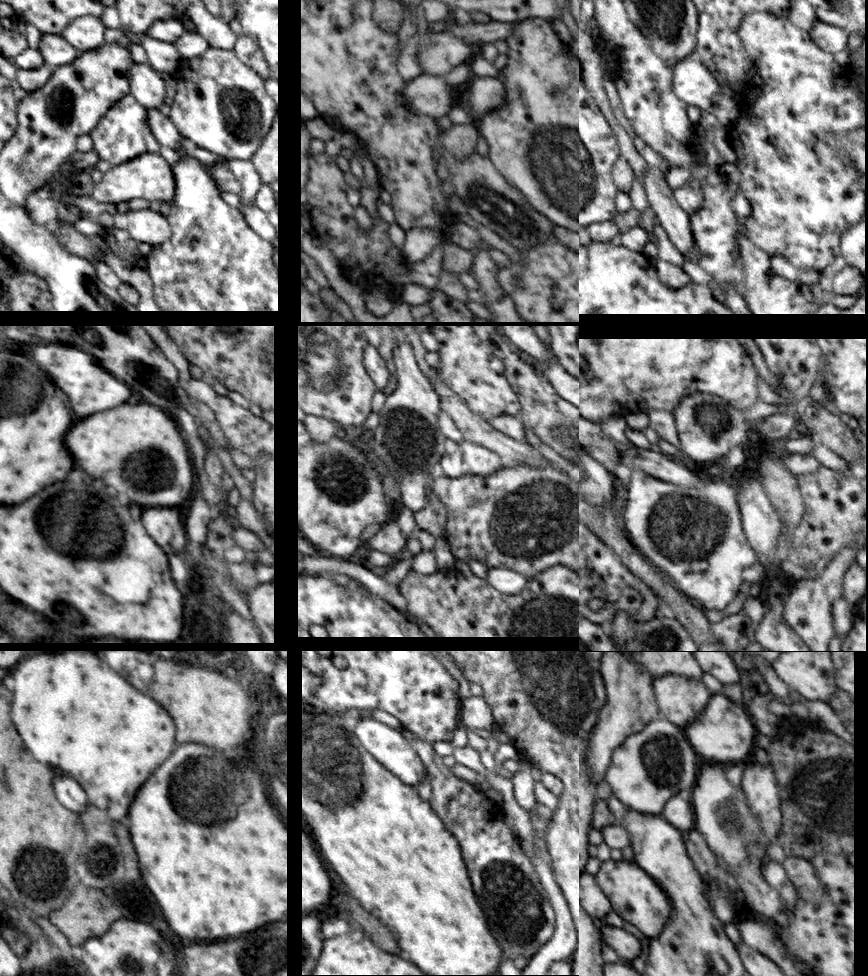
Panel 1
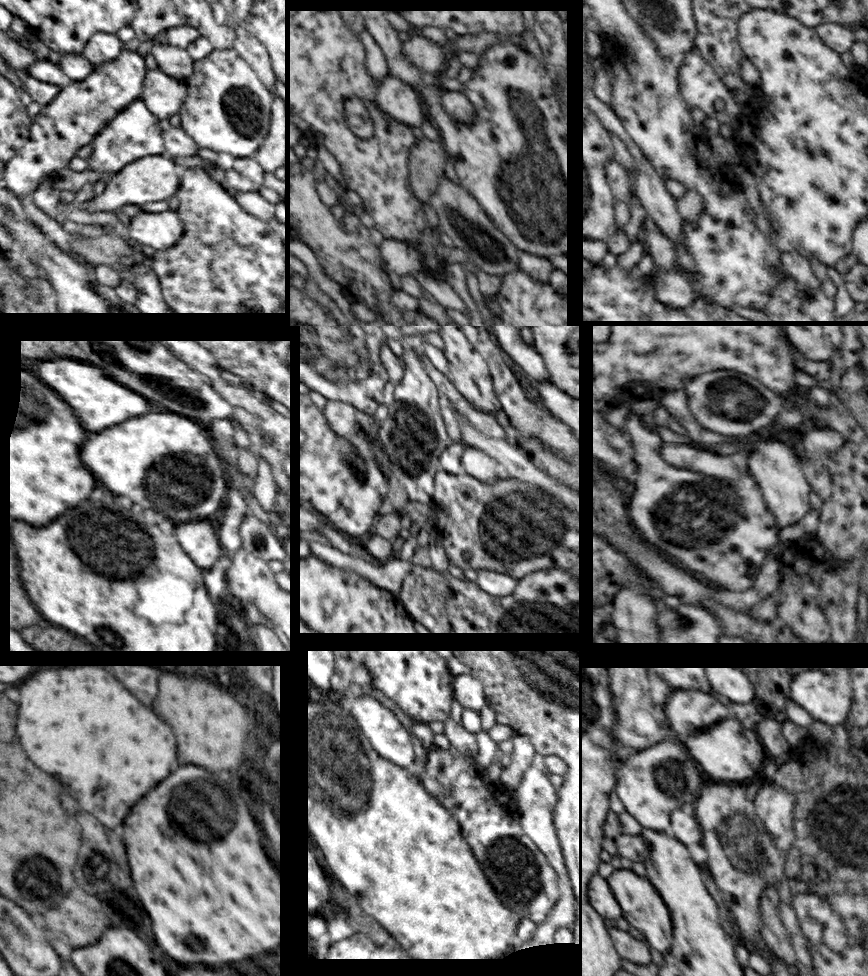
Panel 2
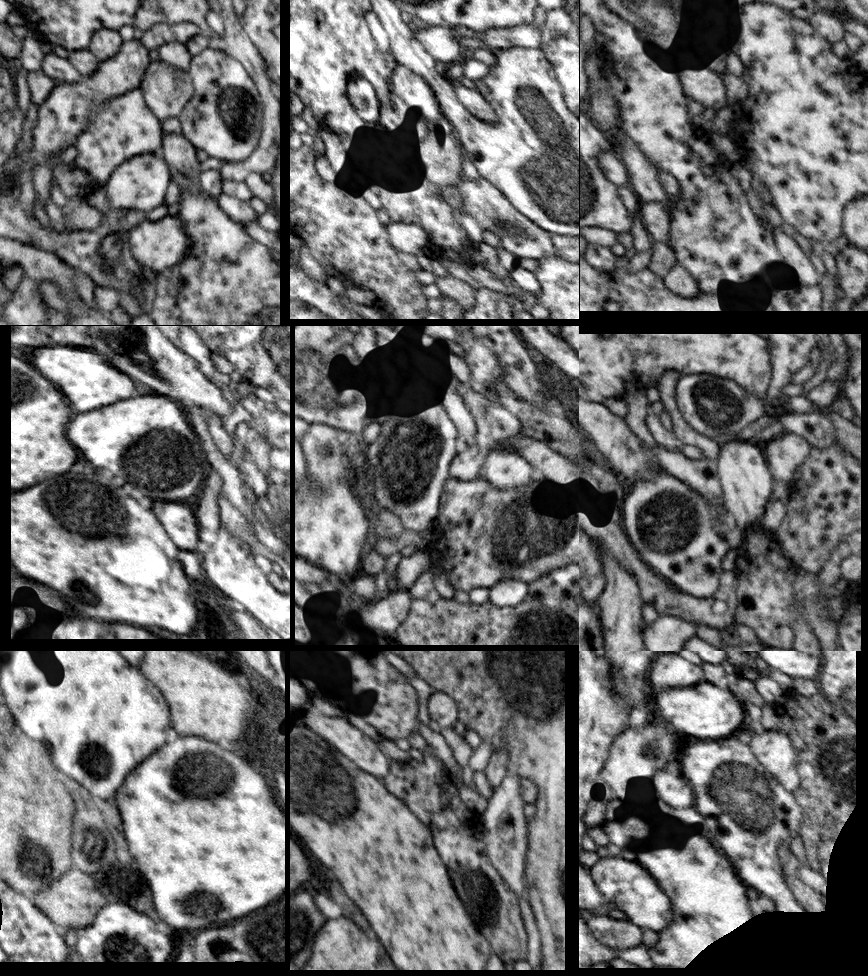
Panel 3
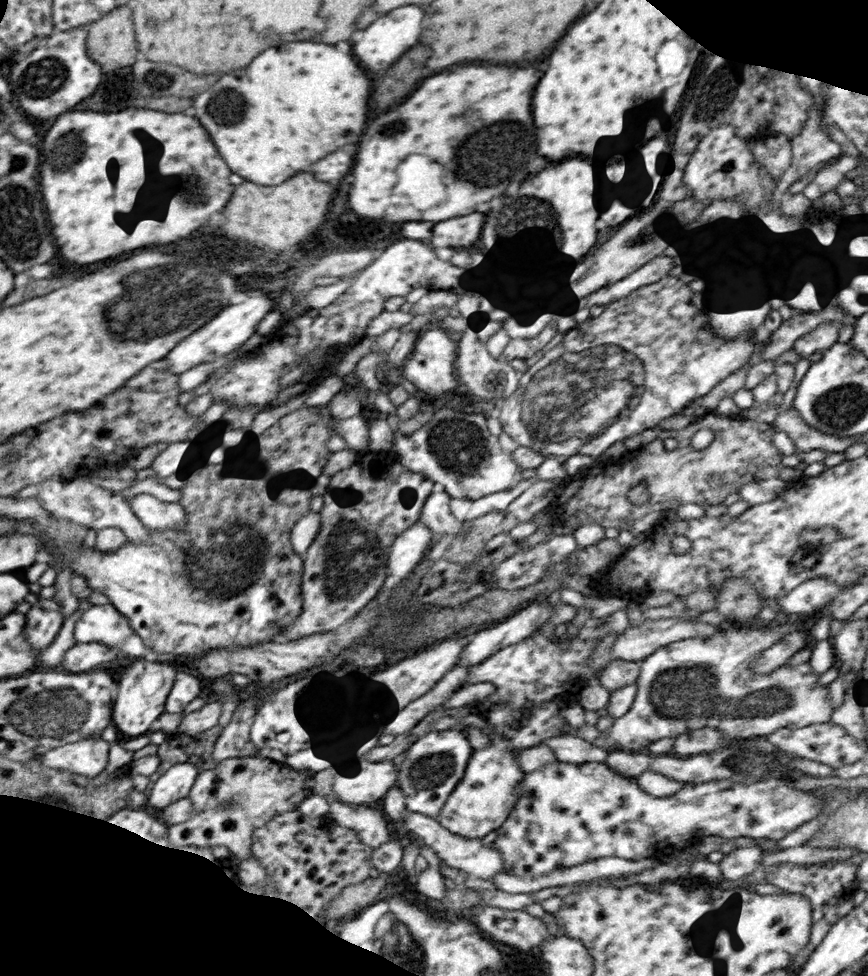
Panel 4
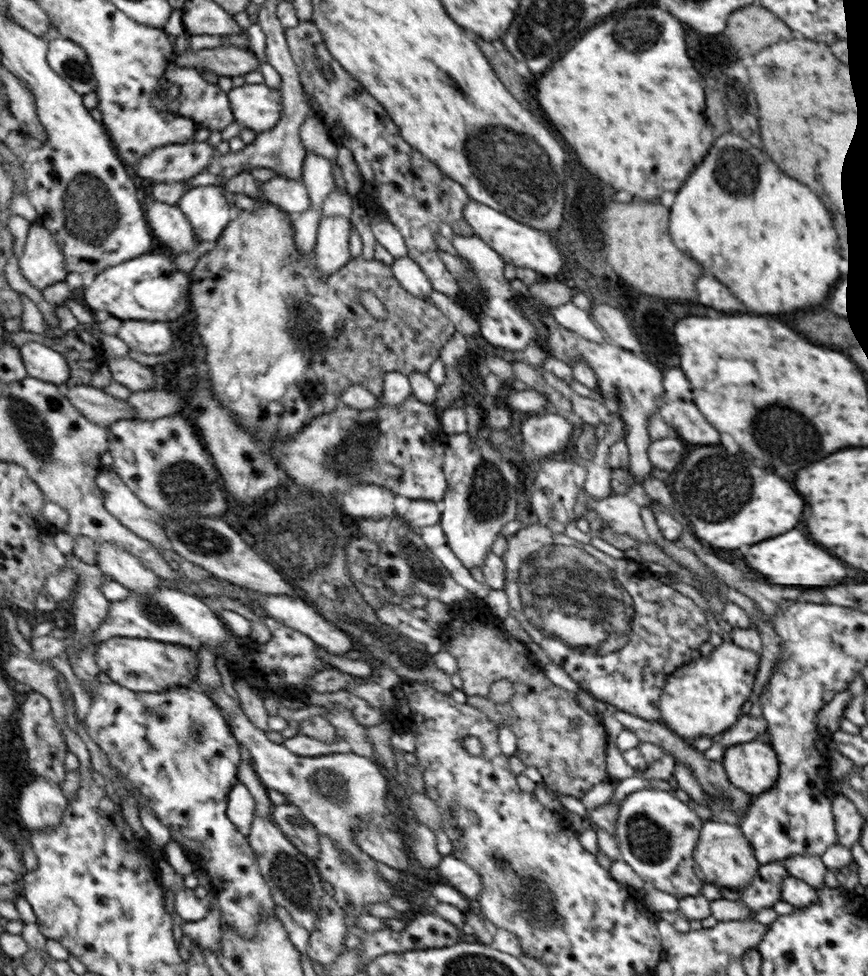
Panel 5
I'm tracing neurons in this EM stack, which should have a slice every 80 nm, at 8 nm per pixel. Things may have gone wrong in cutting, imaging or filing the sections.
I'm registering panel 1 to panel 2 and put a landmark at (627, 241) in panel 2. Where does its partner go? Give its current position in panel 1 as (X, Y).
(630, 227)

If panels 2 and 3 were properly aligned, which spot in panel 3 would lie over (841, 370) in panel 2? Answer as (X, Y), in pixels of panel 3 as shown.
(815, 381)

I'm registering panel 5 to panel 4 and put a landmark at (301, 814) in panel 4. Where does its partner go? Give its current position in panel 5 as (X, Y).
(47, 501)

